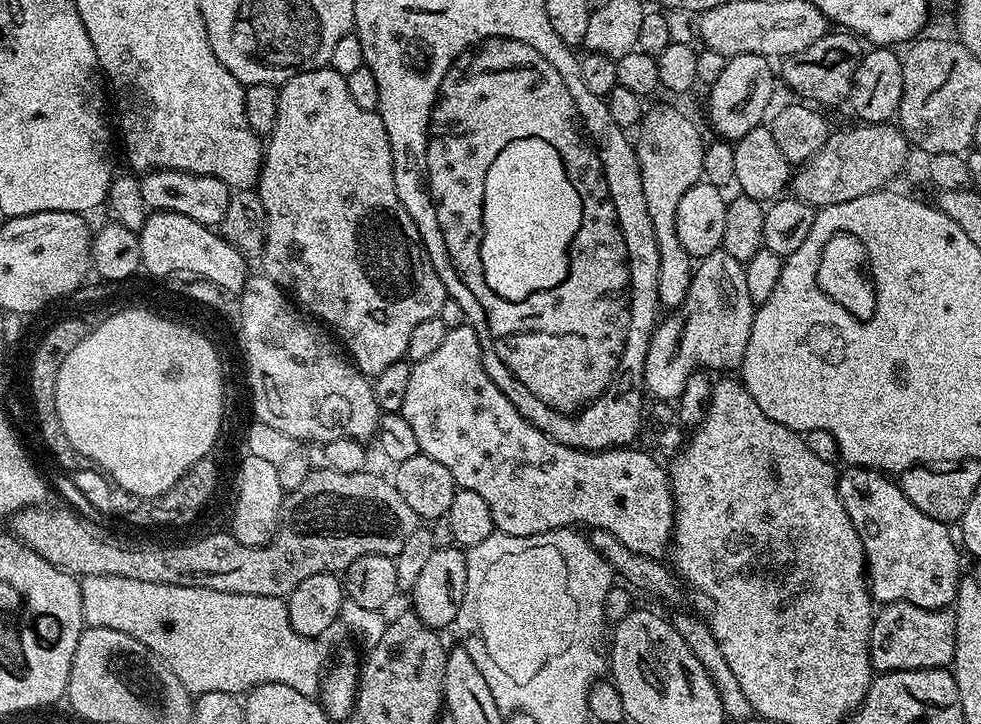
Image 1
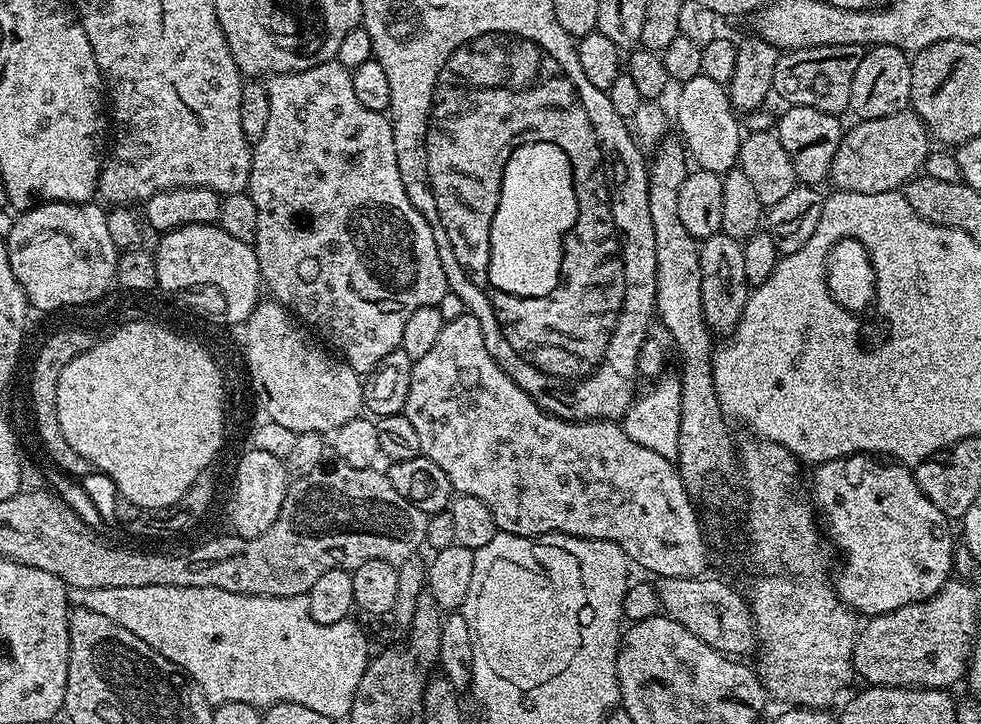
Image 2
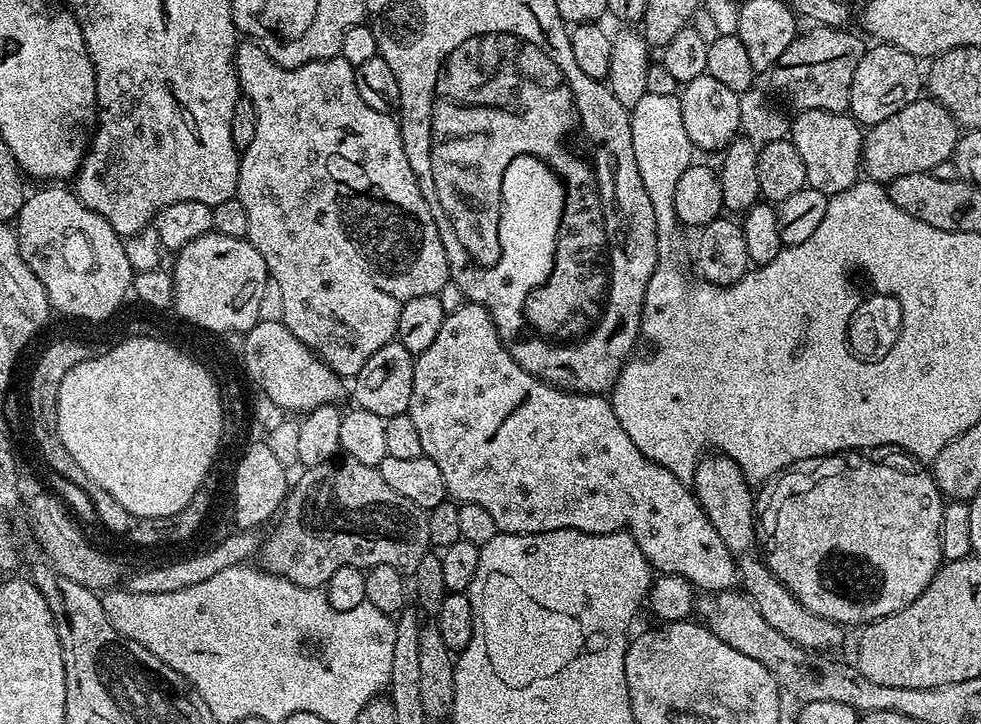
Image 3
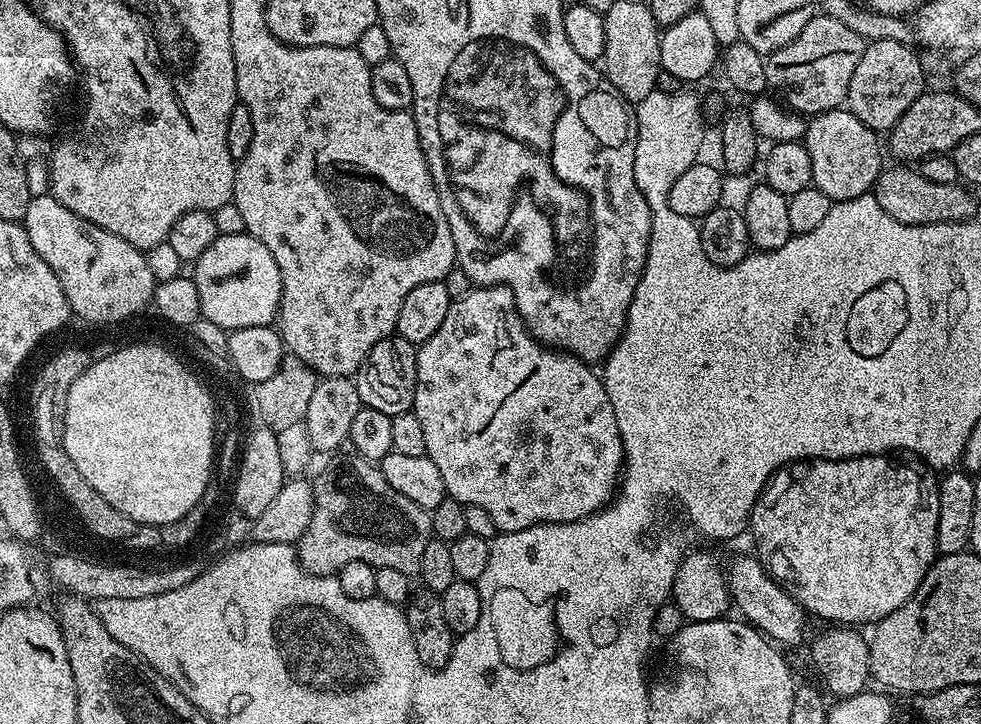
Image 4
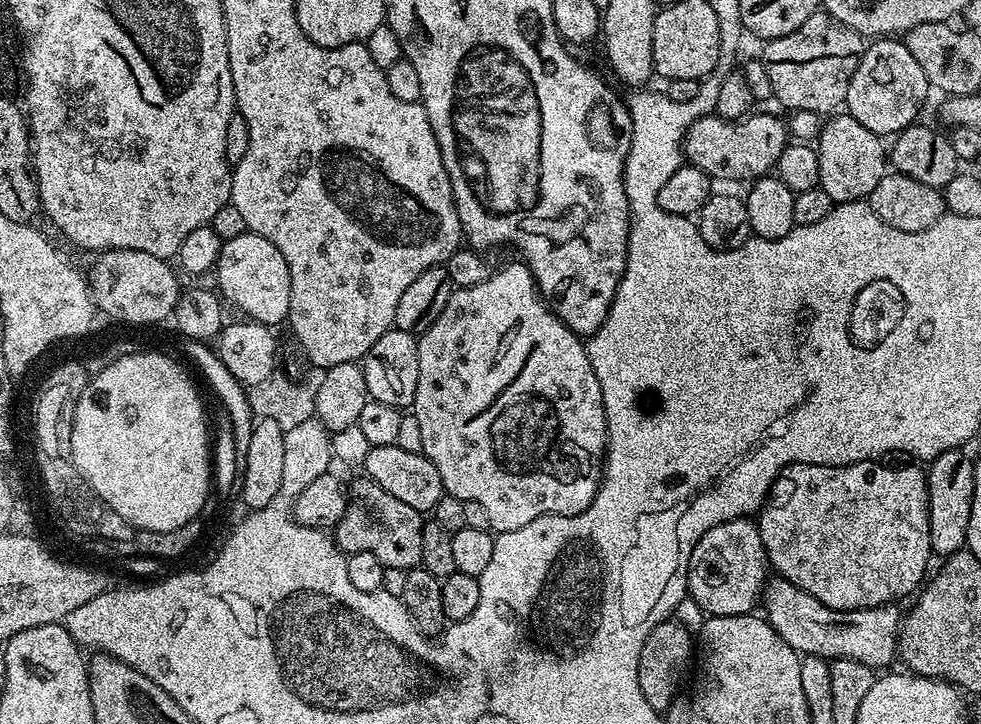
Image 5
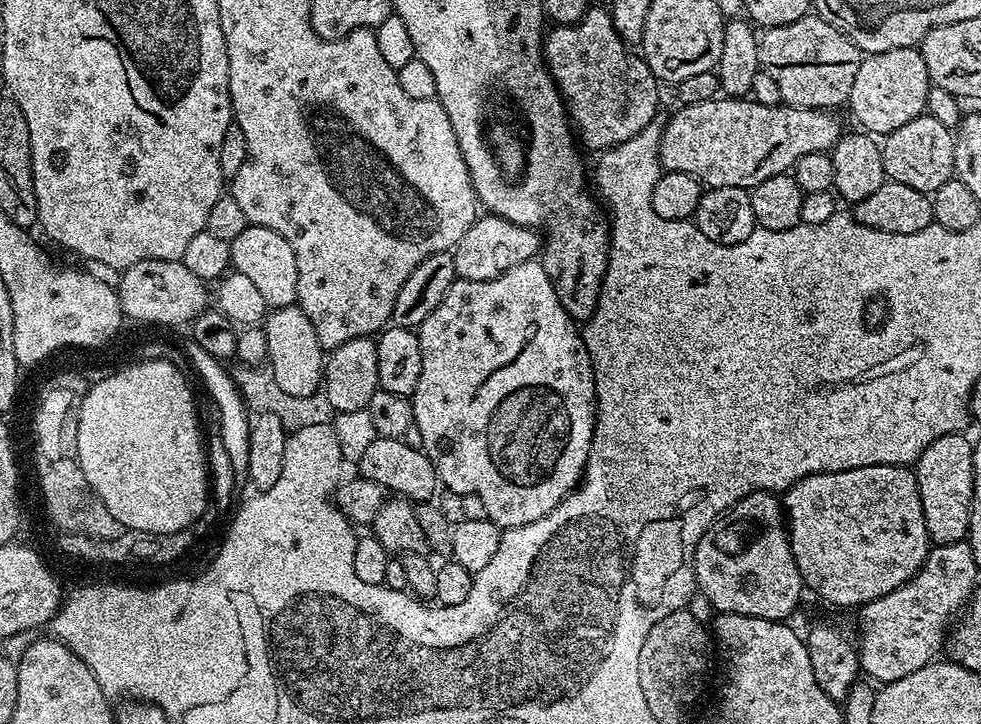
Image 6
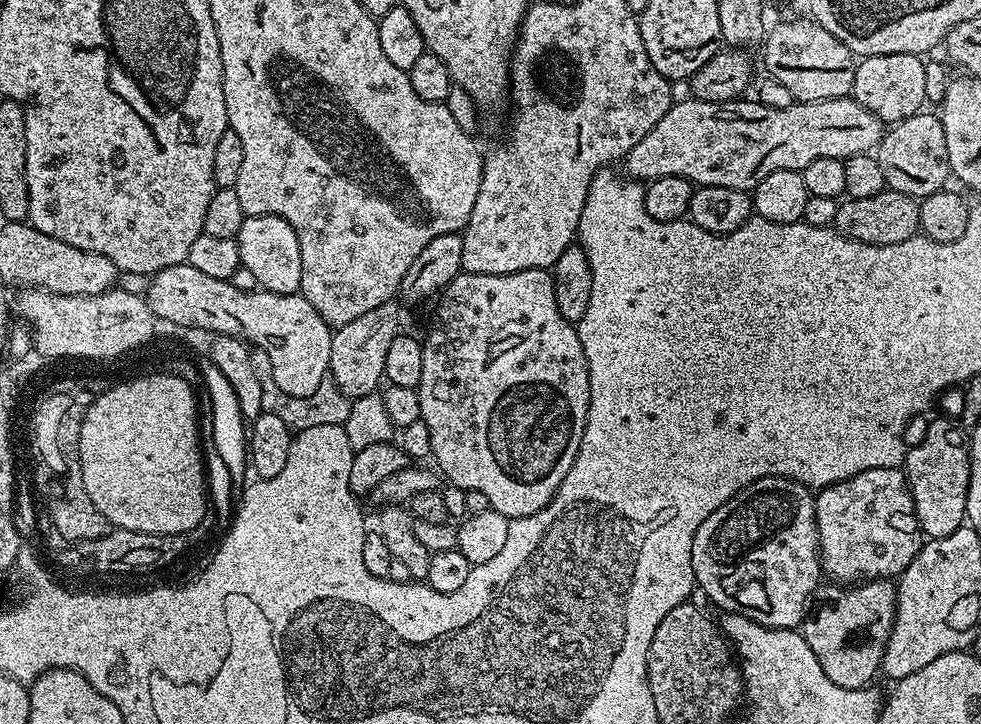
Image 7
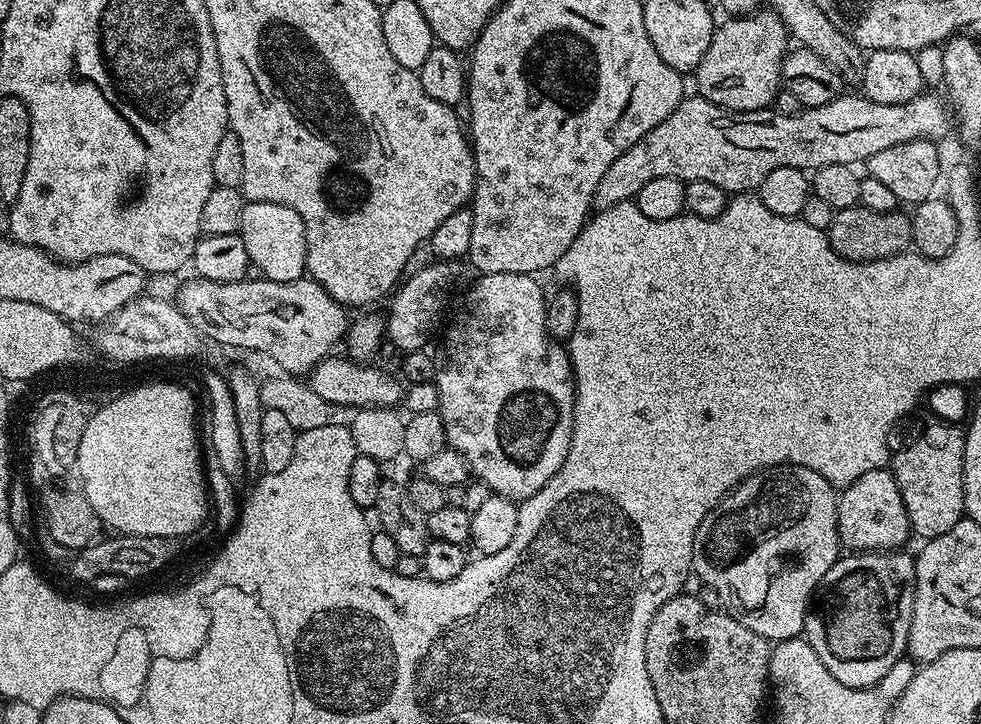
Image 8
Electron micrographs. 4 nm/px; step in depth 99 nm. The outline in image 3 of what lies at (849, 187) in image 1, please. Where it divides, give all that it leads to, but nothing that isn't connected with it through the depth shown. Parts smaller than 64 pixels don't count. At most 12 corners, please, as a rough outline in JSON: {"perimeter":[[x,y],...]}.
{"perimeter":[[921,98],[864,132],[863,175],[887,186],[953,159],[961,135]]}

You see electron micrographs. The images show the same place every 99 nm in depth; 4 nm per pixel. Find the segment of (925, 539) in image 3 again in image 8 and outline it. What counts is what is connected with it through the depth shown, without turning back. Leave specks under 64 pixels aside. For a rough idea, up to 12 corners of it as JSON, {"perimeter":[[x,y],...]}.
{"perimeter":[[888,468],[839,493],[836,529],[856,552],[905,547],[906,506]]}

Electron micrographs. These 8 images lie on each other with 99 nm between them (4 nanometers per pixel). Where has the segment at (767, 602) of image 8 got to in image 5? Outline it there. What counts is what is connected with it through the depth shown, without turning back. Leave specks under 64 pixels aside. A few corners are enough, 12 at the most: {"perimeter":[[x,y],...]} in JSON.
{"perimeter":[[722,522],[690,554],[688,596],[747,616],[770,565],[759,523]]}

